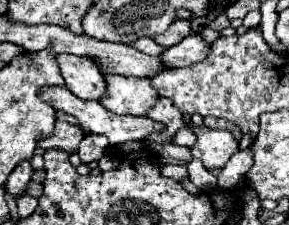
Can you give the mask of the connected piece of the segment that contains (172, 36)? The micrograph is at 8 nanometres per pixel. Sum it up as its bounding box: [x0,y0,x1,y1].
[155,19,191,48]

